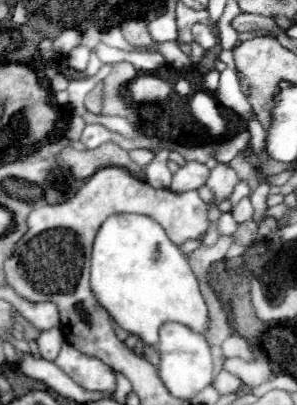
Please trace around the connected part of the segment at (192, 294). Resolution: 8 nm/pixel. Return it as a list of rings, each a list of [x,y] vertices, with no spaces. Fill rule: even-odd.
[[[111,215],[99,229],[93,243],[91,259],[91,291],[101,307],[107,309],[111,319],[131,335],[137,335],[145,345],[159,343],[159,327],[163,323],[183,323],[191,331],[207,335],[211,329],[211,317],[207,303],[199,291],[197,277],[193,275],[187,257],[179,251],[159,223],[145,215]]]

